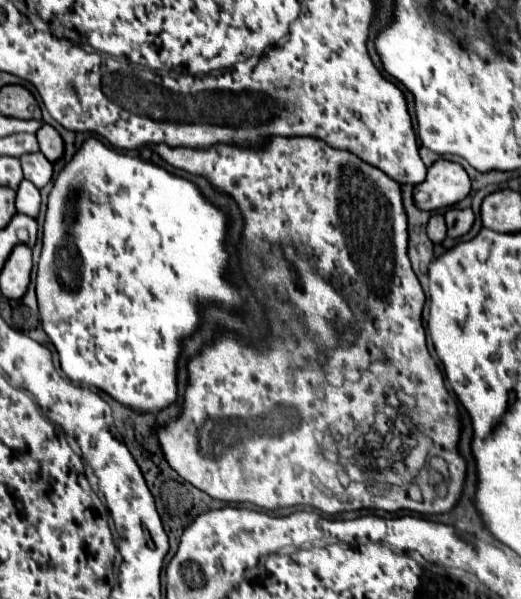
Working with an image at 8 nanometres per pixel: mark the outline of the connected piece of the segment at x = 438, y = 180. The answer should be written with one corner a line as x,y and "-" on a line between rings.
438,159
424,183
414,187
414,203
418,209
434,211
462,201
470,193
470,177
460,163

